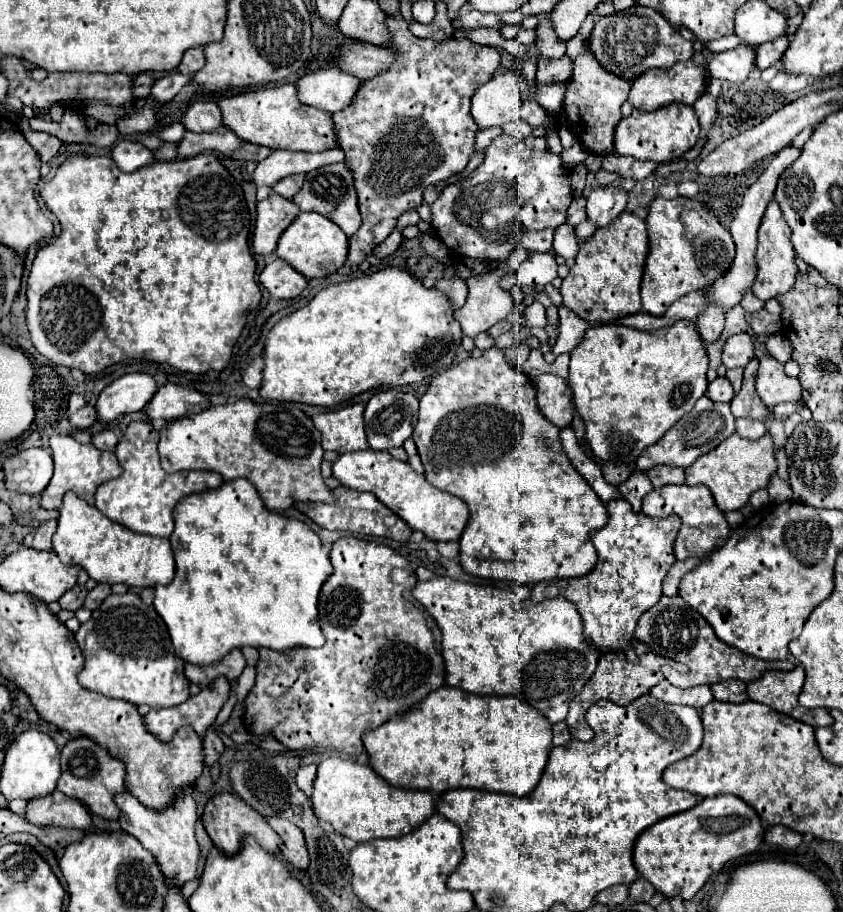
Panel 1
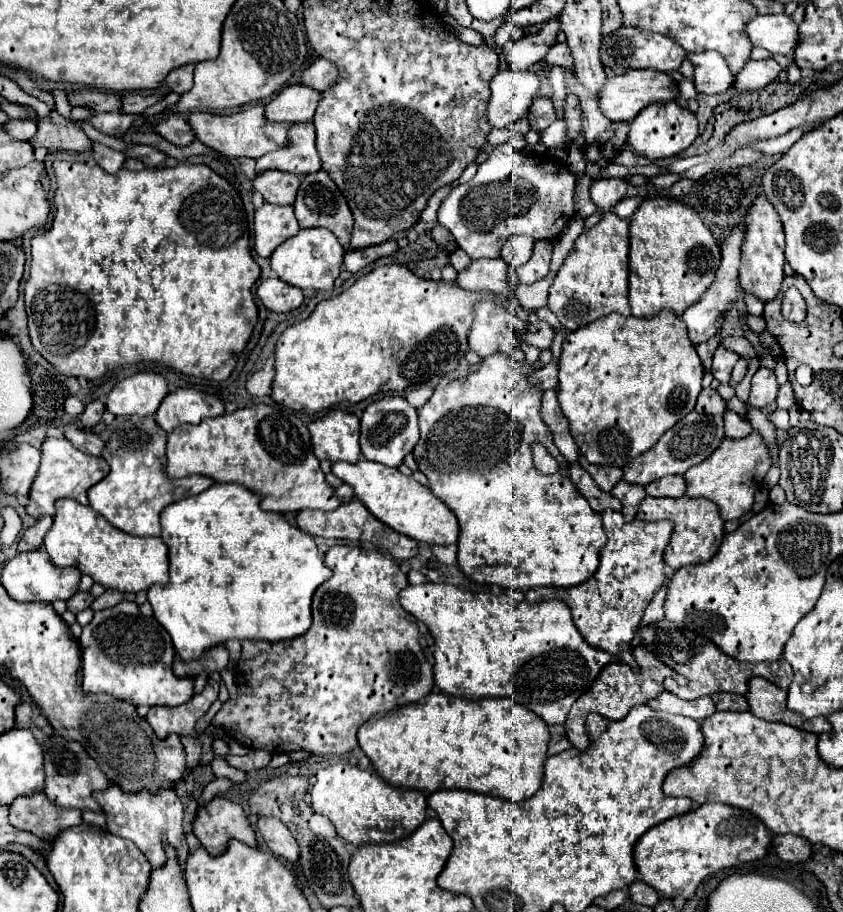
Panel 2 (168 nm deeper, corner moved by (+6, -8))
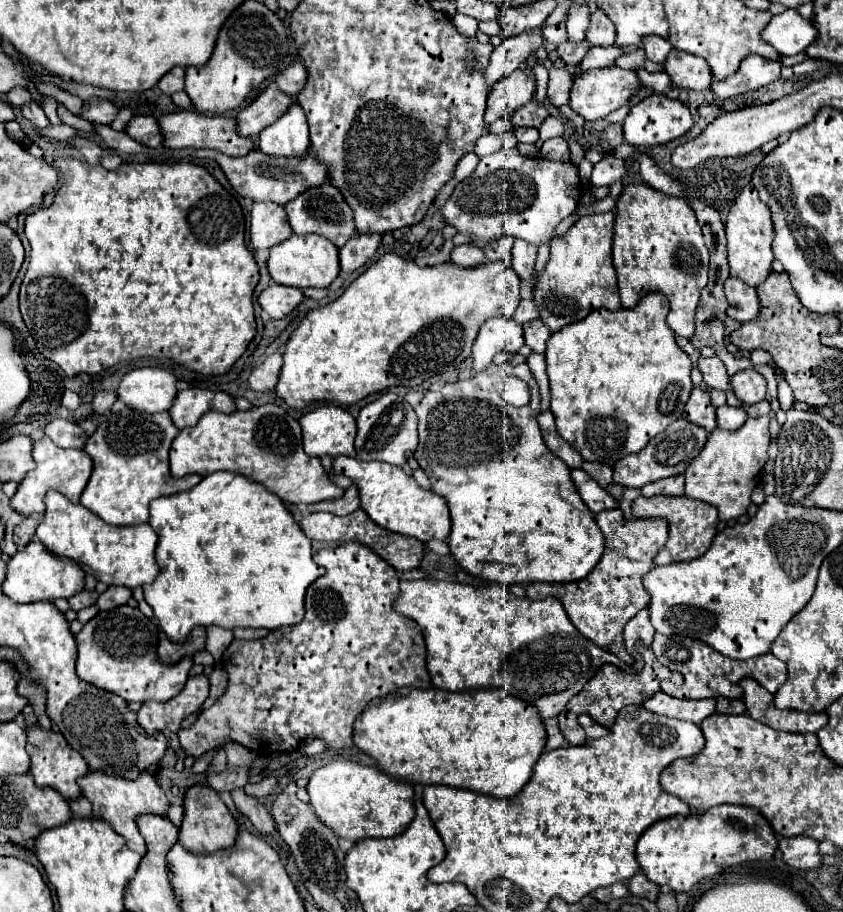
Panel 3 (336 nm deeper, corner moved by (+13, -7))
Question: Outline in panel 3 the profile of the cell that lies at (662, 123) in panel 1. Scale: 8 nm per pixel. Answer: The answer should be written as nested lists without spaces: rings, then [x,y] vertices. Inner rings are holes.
[[[654,93],[630,109],[624,121],[624,139],[632,147],[652,147],[684,135],[690,127],[692,127],[692,115],[688,105],[680,103],[678,99],[670,99],[662,93]]]

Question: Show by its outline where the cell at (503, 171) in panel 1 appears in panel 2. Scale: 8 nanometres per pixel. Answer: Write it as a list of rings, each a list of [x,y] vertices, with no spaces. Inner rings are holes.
[[[507,142],[495,146],[489,158],[479,166],[475,178],[467,184],[455,186],[441,202],[437,210],[437,220],[443,228],[447,228],[457,246],[473,260],[479,258],[497,258],[501,256],[501,248],[513,234],[527,234],[535,240],[553,240],[563,232],[567,222],[573,218],[573,194],[575,194],[575,178],[567,170],[565,164],[549,162],[539,156],[525,156]]]

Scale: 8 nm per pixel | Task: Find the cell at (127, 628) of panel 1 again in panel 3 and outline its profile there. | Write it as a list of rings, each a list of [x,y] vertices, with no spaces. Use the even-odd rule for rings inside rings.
[[[122,605],[110,611],[100,611],[76,635],[78,663],[76,673],[82,681],[98,689],[120,695],[126,701],[168,701],[178,695],[188,679],[192,657],[180,659],[174,667],[166,667],[156,657],[156,625],[138,609]]]

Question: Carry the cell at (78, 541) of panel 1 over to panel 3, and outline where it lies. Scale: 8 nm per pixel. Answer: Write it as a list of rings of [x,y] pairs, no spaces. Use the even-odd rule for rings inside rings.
[[[48,491],[44,503],[46,513],[44,521],[36,527],[36,537],[44,543],[50,553],[74,559],[88,573],[92,569],[94,573],[90,575],[94,575],[98,581],[104,581],[106,585],[124,585],[136,589],[146,583],[152,583],[160,573],[160,567],[154,559],[156,533],[148,527],[148,523],[130,527],[108,525],[80,503],[70,503],[58,491]]]

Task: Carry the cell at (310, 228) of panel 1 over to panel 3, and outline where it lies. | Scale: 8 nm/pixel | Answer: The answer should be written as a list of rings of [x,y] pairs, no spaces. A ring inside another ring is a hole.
[[[292,235],[290,239],[282,241],[280,245],[270,249],[268,257],[268,271],[272,279],[280,285],[292,285],[298,289],[306,287],[328,287],[340,273],[338,263],[338,249],[334,243],[320,235]]]

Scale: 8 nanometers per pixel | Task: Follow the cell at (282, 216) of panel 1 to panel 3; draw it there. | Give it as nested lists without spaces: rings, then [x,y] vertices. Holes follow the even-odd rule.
[[[254,203],[252,207],[252,227],[250,241],[254,249],[270,249],[292,235],[292,227],[288,223],[286,211],[276,203]]]

